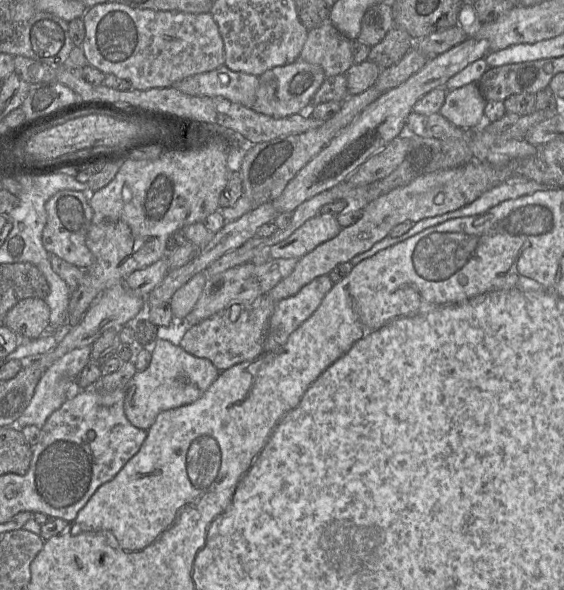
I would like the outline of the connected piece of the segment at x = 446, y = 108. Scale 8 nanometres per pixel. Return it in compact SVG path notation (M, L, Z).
M469 83L448 90L439 113L462 129L477 129L485 122L486 100L478 83Z

